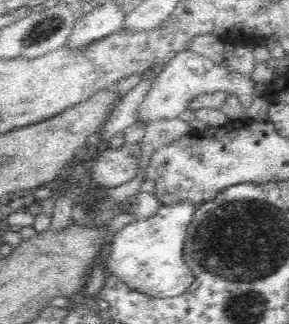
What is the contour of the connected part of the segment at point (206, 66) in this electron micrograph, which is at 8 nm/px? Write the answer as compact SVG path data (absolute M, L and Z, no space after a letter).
M186 49L176 54L168 64L158 72L157 80L151 87L148 96L145 96L140 104L137 122L149 123L158 120L171 120L178 118L184 111L188 110L188 103L197 96L212 92L226 92L228 95L236 95L244 109L251 106L254 100L255 89L259 86L251 75L244 76L228 70L227 62L213 62L210 58Z

